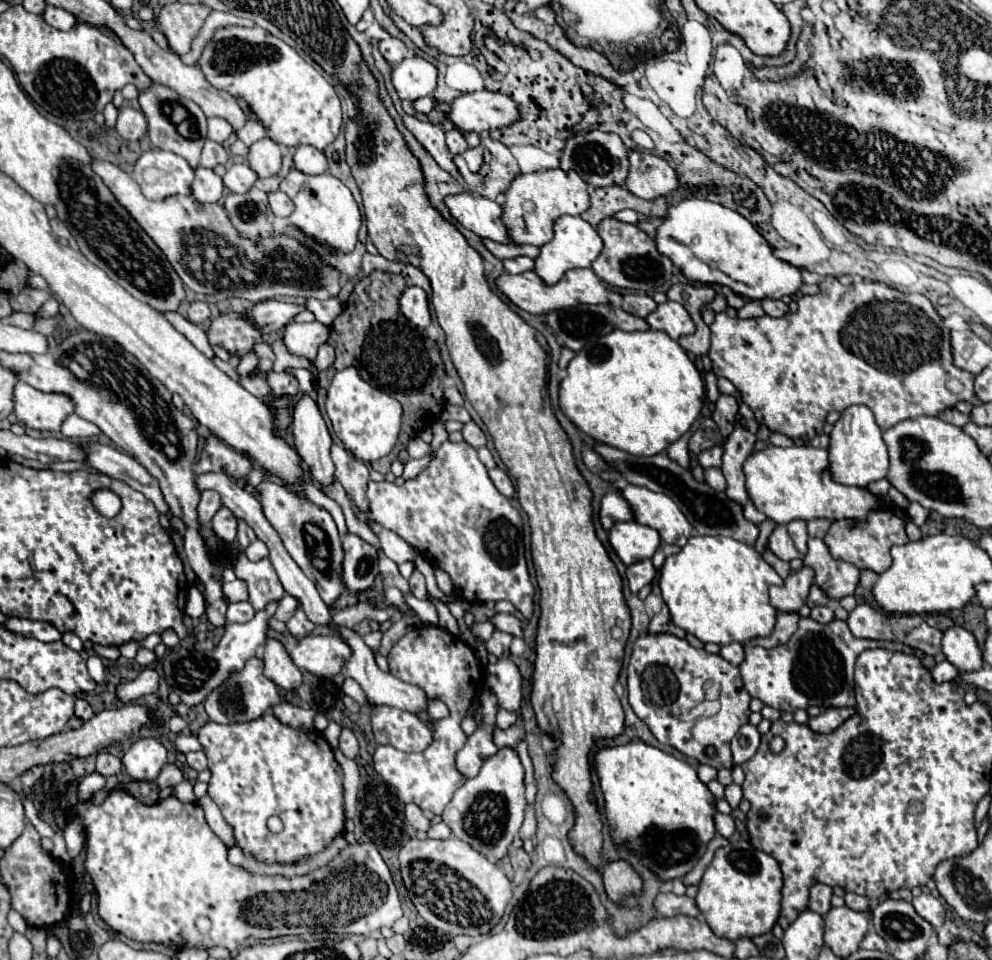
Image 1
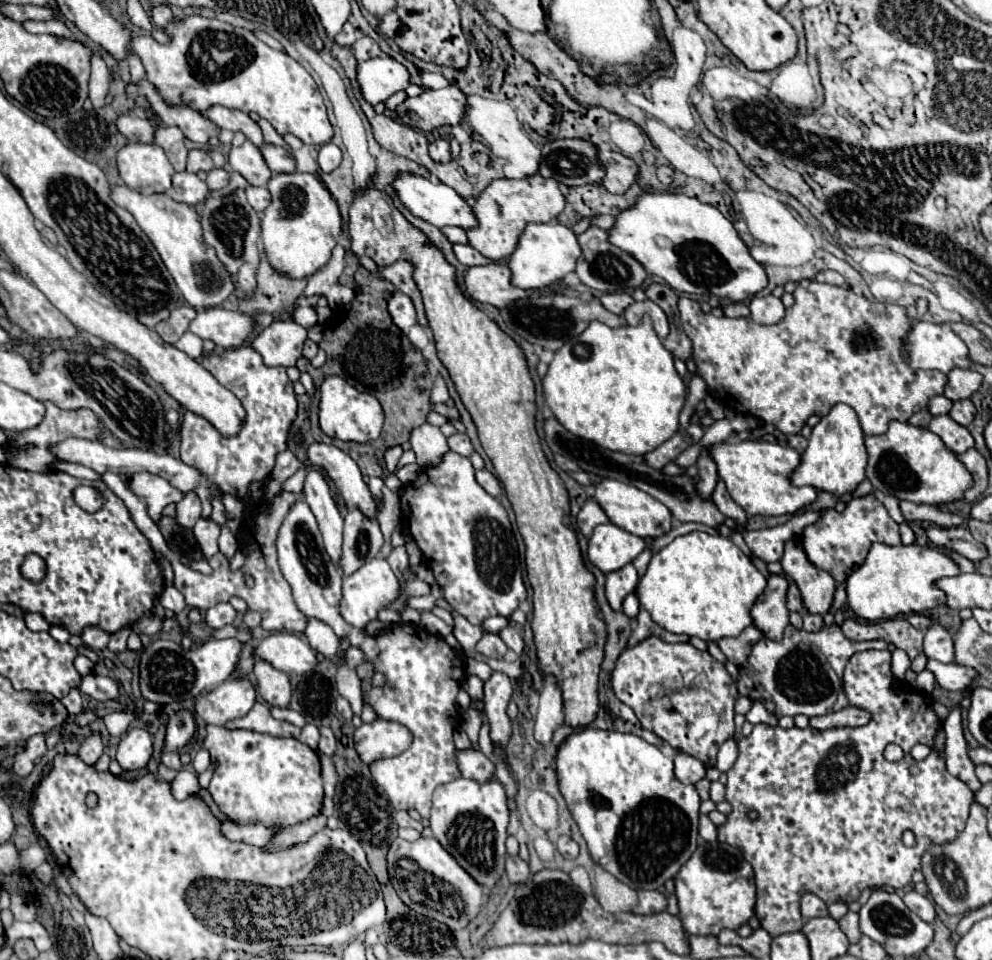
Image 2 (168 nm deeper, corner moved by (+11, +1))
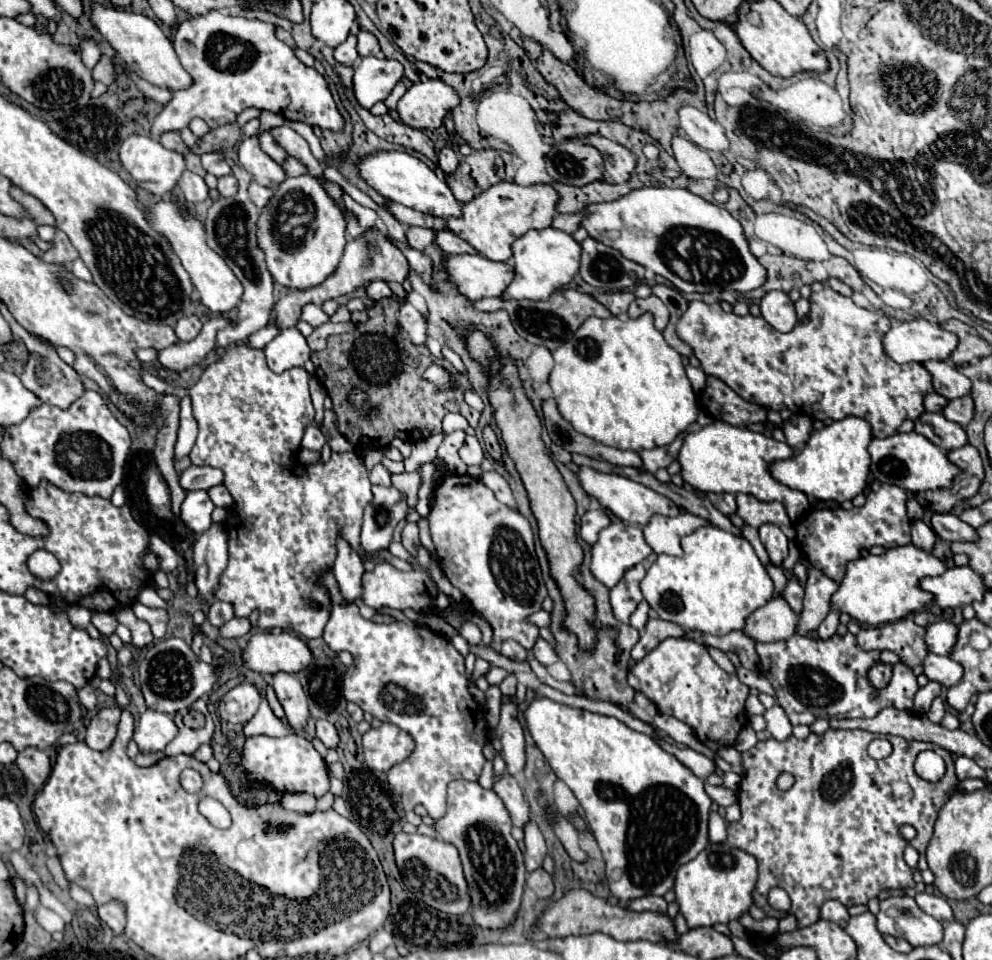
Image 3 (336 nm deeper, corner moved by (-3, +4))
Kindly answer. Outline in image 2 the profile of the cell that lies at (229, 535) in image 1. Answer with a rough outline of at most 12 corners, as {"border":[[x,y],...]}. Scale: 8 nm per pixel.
{"border":[[199,519],[193,527],[195,539],[209,559],[215,555],[219,525]]}

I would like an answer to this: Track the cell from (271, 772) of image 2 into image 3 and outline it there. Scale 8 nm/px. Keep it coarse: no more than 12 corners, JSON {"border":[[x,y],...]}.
{"border":[[297,734],[247,738],[241,764],[279,792],[329,792],[323,758]]}

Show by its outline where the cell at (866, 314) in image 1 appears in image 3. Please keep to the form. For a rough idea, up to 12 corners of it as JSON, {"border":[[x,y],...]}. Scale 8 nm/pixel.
{"border":[[815,286],[783,334],[691,302],[677,336],[705,374],[769,410],[875,438],[919,418],[921,364],[887,316]]}

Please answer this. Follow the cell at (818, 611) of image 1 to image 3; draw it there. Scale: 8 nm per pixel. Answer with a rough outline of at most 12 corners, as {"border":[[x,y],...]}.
{"border":[[831,610],[817,628],[821,640],[829,640],[839,626],[839,612]]}

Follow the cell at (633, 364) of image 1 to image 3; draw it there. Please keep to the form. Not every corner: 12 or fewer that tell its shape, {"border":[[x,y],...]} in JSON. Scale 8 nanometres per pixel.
{"border":[[647,312],[587,318],[553,352],[561,416],[619,450],[697,420]]}

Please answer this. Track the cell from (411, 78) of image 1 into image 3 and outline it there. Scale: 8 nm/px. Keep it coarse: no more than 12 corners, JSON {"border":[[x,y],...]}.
{"border":[[367,56],[355,68],[353,94],[369,110],[401,78],[397,60]]}

